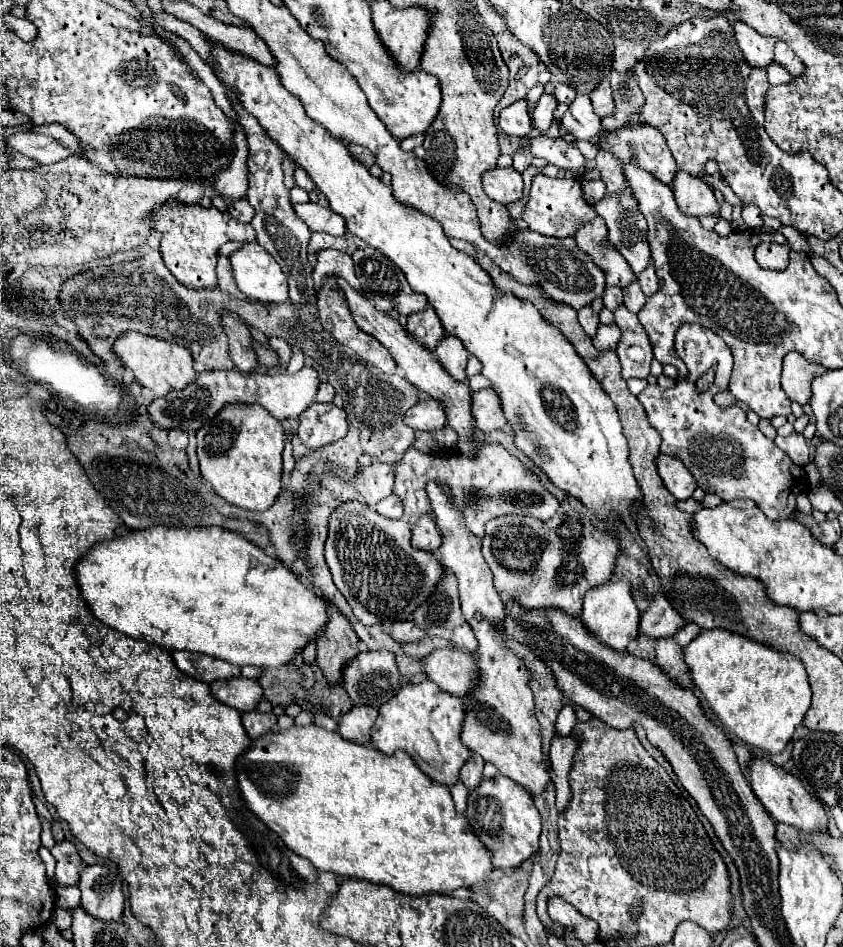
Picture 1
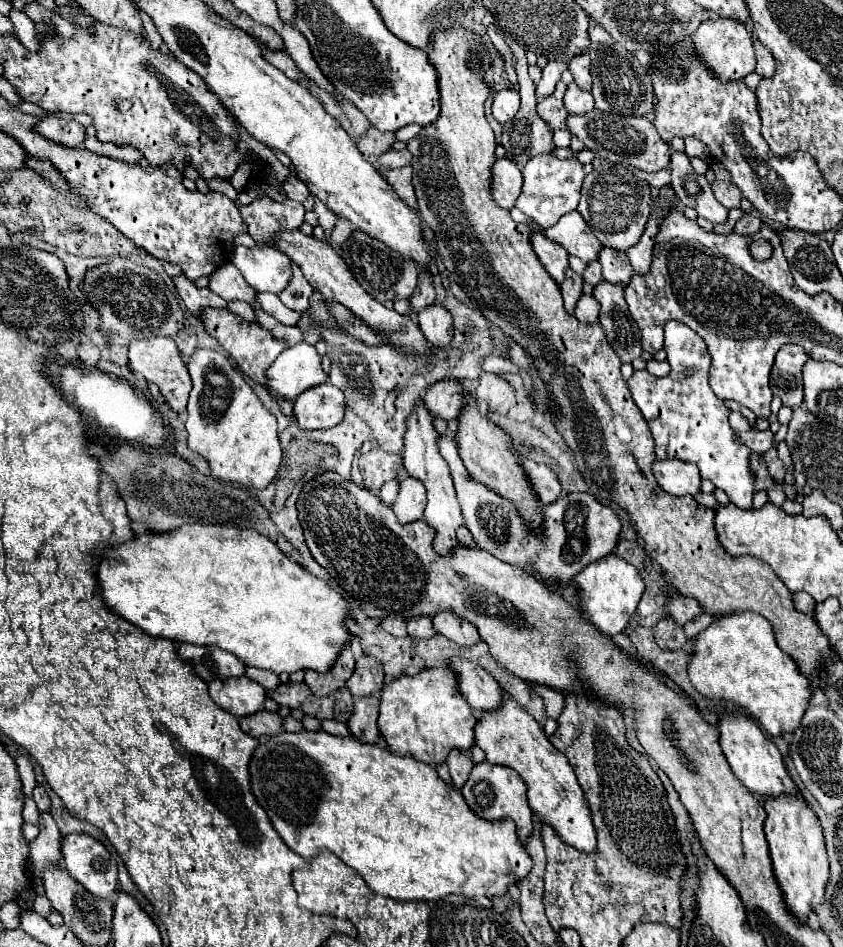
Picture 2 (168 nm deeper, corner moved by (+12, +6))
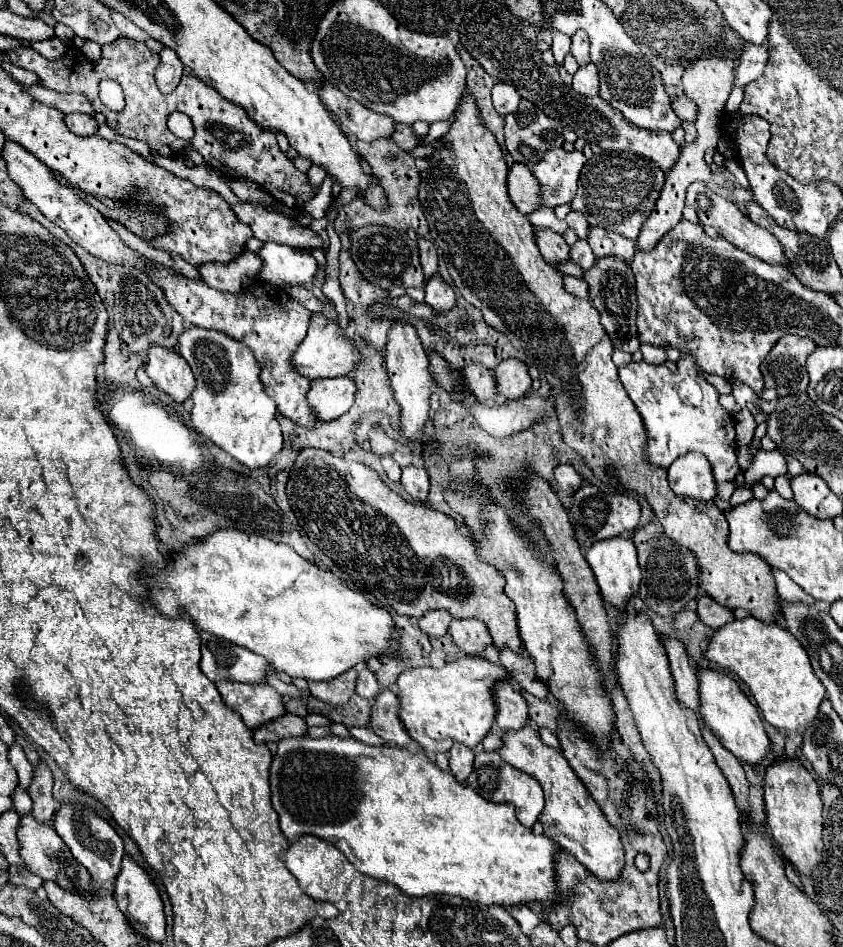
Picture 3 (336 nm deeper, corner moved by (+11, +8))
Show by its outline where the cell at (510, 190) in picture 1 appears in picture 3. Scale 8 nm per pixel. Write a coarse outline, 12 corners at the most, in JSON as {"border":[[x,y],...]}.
{"border":[[512,165],[508,193],[516,209],[540,207],[540,183],[526,165]]}

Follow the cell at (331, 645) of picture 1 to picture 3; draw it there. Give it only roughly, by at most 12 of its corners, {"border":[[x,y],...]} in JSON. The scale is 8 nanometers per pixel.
{"border":[[356,669],[328,683],[308,683],[310,693],[344,705],[356,689]]}

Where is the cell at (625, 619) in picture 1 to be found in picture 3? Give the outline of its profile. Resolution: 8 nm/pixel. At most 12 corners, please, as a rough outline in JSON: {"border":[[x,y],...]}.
{"border":[[630,537],[586,551],[608,609],[622,609],[642,573]]}

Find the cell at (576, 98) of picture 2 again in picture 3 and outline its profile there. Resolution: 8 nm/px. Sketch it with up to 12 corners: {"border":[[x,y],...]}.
{"border":[[596,65],[574,73],[572,87],[582,95],[596,95],[600,87]]}

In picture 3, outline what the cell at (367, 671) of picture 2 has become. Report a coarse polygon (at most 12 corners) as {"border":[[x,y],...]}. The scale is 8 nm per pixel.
{"border":[[370,669],[358,673],[356,693],[374,699],[380,693],[376,675]]}

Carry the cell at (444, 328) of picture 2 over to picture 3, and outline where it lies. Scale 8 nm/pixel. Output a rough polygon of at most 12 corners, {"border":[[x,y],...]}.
{"border":[[438,273],[426,281],[436,313],[456,305],[454,289]]}

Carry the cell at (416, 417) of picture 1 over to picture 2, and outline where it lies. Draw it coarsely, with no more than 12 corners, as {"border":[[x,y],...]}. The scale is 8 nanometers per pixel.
{"border":[[455,379],[427,387],[423,403],[433,417],[455,419],[465,387]]}

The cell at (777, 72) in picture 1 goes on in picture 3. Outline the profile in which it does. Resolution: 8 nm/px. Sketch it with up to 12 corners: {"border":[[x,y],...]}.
{"border":[[734,87],[728,101],[726,101],[726,113],[736,113],[744,89]]}

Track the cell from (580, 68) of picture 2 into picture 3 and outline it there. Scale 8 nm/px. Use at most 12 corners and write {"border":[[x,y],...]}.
{"border":[[584,31],[572,35],[570,53],[578,65],[590,61],[590,42]]}

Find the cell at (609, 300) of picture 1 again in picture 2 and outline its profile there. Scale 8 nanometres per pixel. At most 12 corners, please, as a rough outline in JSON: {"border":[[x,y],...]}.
{"border":[[591,261],[585,269],[583,279],[595,287],[601,277],[599,263]]}

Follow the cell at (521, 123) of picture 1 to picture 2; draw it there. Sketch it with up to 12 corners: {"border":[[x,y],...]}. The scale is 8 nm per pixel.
{"border":[[505,89],[495,95],[493,117],[505,125],[519,109],[519,93]]}

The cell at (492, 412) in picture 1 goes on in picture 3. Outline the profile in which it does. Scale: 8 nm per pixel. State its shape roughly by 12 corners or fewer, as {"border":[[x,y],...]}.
{"border":[[502,361],[494,369],[498,391],[520,399],[532,387],[528,365]]}

